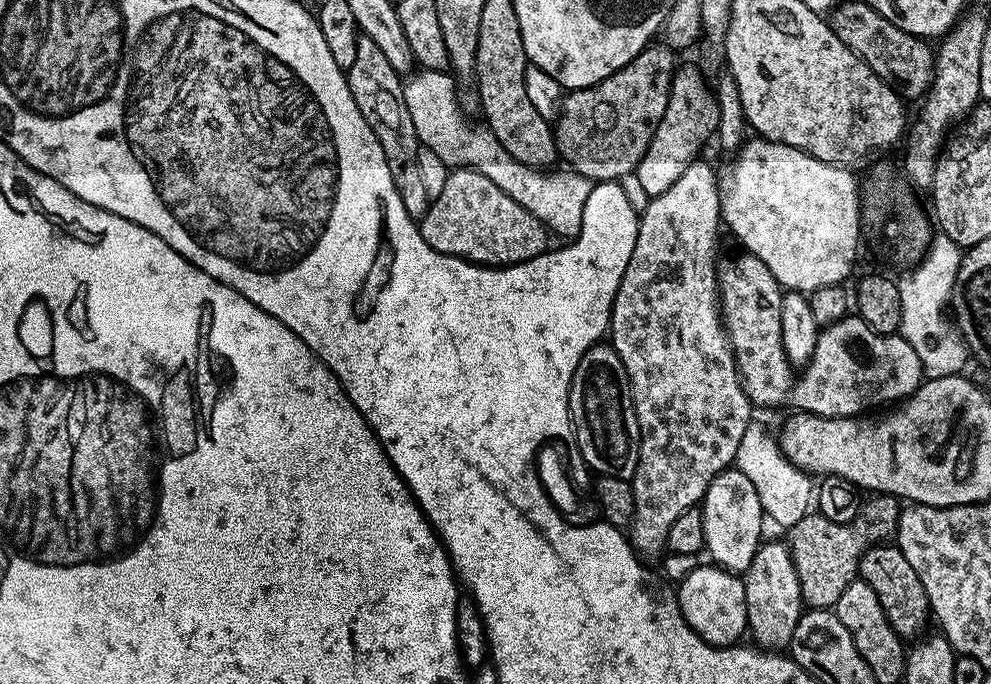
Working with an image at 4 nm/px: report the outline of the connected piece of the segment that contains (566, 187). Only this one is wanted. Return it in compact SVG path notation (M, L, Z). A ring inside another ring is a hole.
M419 69L408 79L403 83L403 100L410 111L416 139L421 147L433 150L450 170L472 168L488 176L490 181L497 184L519 206L524 206L534 218L540 220L549 233L557 232L568 240L579 236L582 212L590 196L593 181L569 168L563 170L564 172L556 172L557 170L531 168L518 162L486 126L473 127L466 120L459 98L460 92L456 90L457 79L449 71Z

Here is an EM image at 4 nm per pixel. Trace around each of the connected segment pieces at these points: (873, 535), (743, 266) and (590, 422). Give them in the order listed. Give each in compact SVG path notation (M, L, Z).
M873 495L861 503L858 514L850 522L839 524L819 514L807 514L787 529L788 552L798 570L802 598L808 608L832 608L842 590L857 579L860 559L876 544L891 541L896 535L902 504L895 496Z
M743 250L737 252L737 256L728 256L725 260L723 257L716 265L720 315L736 356L736 369L740 371L744 393L757 409L772 408L787 398L794 375L782 346L780 315L784 292L759 258Z
M611 343L594 344L582 354L578 370L572 375L572 388L568 391L568 410L572 414L574 448L600 476L613 476L631 481L638 466L640 453L640 427L632 405L632 388L622 366L622 358Z

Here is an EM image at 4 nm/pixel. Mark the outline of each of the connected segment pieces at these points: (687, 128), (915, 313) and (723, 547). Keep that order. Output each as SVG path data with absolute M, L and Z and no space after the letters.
M692 66L677 69L666 112L634 173L649 198L664 194L678 182L686 167L695 163L703 141L713 137L719 117L715 95L707 88L701 74Z
M942 234L933 235L923 253L924 261L905 280L899 281L902 294L899 335L903 336L906 342L910 342L910 346L914 346L914 354L918 354L925 377L928 378L961 375L965 371L964 367L970 364L968 343L946 311L958 278L961 255L962 249L950 242L950 238Z
M735 468L724 469L713 478L700 506L703 514L704 545L719 567L737 574L746 572L762 543L764 513L749 478Z

